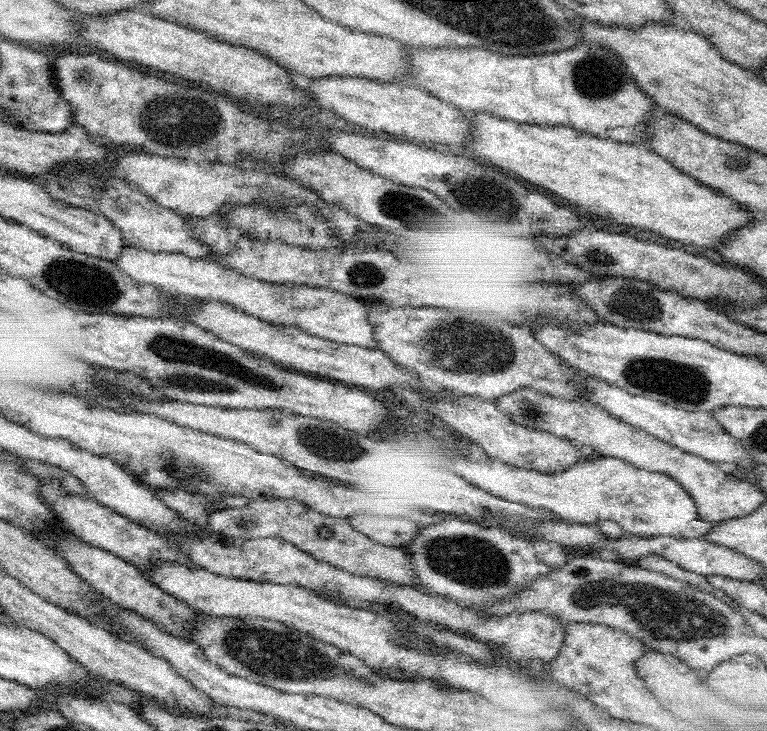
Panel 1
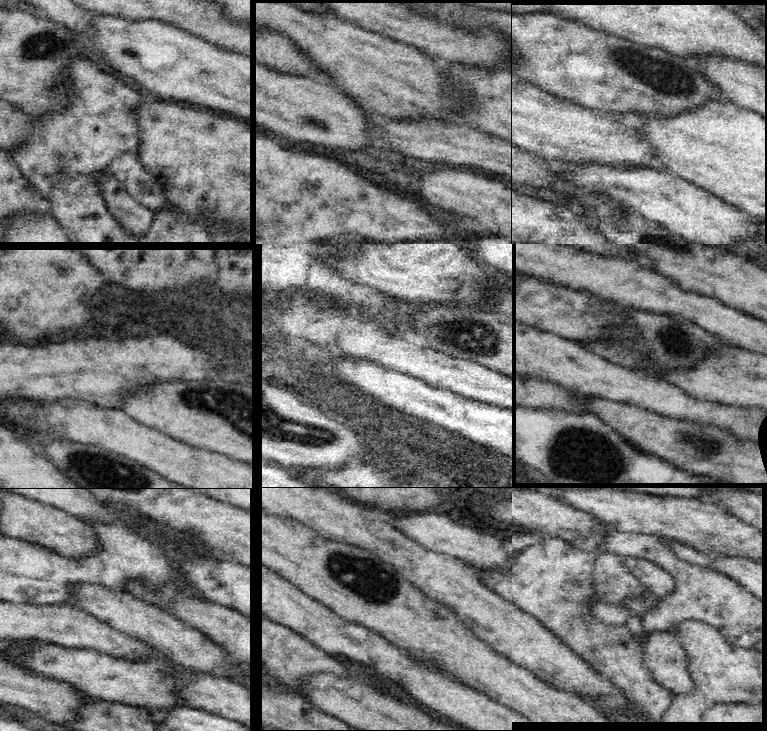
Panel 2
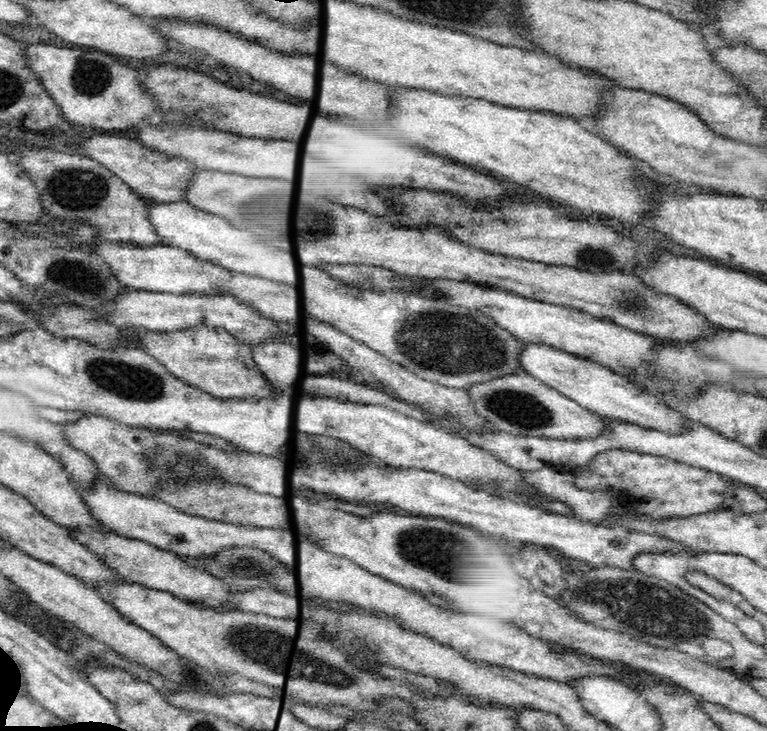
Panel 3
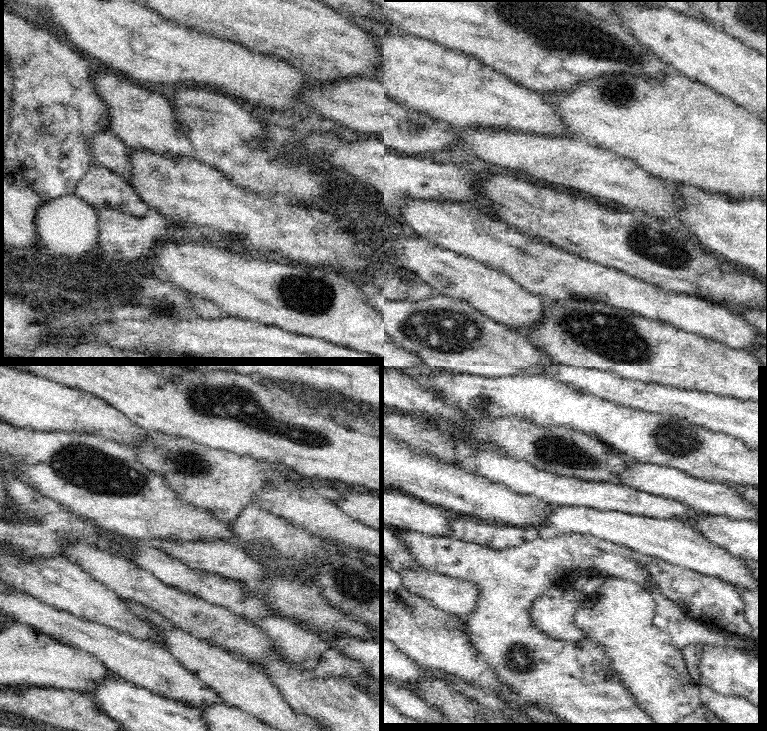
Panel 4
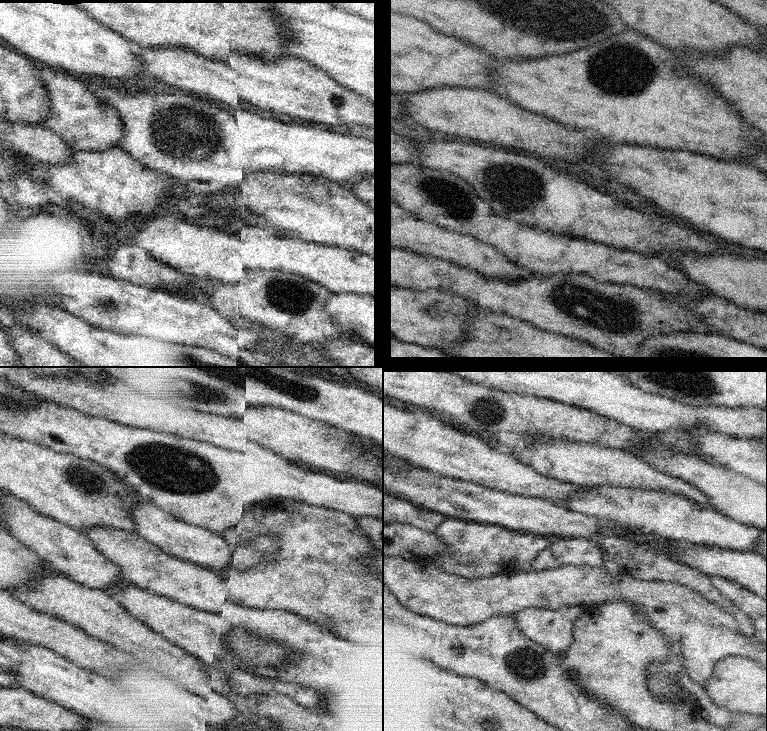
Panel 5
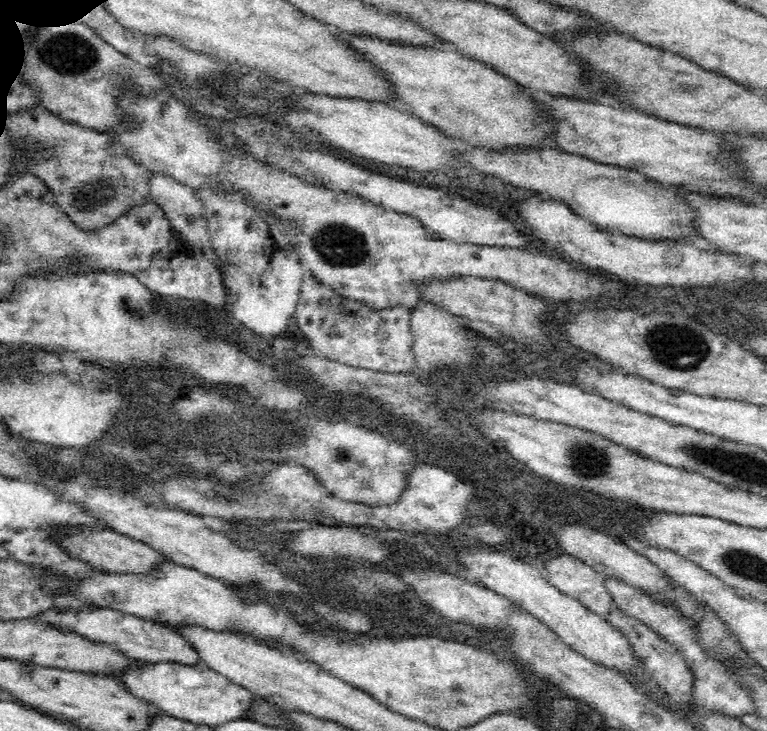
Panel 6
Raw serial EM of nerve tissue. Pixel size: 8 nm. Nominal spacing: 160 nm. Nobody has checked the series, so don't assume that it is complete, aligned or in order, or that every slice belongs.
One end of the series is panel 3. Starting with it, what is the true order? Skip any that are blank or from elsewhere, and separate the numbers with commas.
3, 1, 5, 4, 2, 6

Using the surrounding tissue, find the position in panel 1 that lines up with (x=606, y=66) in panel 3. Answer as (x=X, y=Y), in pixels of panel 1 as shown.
(x=601, y=64)

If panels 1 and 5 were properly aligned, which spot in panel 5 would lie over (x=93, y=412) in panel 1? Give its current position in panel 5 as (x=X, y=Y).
(x=81, y=419)

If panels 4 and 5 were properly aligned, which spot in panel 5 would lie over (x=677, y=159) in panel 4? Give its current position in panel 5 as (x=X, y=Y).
(x=687, y=141)

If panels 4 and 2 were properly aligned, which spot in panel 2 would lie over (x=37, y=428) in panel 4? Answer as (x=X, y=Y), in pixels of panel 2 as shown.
(x=38, y=434)

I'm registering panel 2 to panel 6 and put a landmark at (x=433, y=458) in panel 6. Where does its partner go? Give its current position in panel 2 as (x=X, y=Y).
(x=439, y=457)

